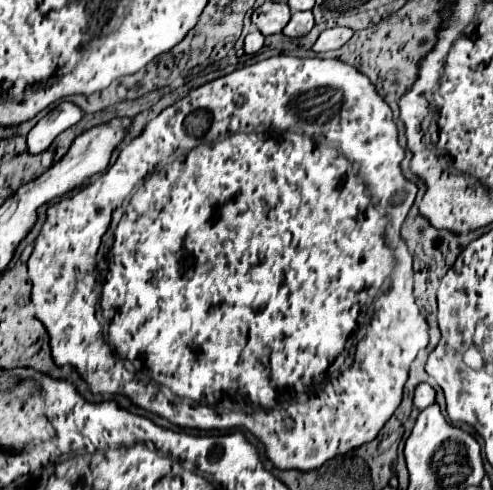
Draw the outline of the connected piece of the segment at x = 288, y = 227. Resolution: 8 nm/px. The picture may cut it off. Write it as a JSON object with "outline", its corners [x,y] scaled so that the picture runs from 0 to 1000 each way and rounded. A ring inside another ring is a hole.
{"outline":[[[578,112],[533,120],[525,129],[489,137],[456,157],[424,165],[383,186],[379,198],[371,198],[355,214],[327,227],[294,259],[286,276],[262,284],[245,300],[237,329],[225,341],[217,341],[197,369],[164,386],[156,398],[128,406],[124,414],[95,427],[95,451],[79,484],[71,488],[71,508],[59,524],[55,545],[59,545],[59,565],[67,573],[63,614],[67,614],[69,643],[79,647],[79,655],[99,676],[103,724],[112,729],[112,741],[148,745],[160,757],[160,765],[181,782],[193,806],[249,802],[274,827],[294,831],[310,843],[323,843],[363,871],[501,876],[538,904],[542,933],[566,957],[606,957],[606,961],[647,957],[659,941],[675,937],[680,929],[700,929],[704,920],[761,896],[769,876],[789,859],[789,851],[813,822],[817,790],[828,773],[838,733],[870,700],[866,655],[850,639],[834,598],[838,590],[834,565],[830,561],[817,565],[813,557],[797,553],[801,504],[789,500],[781,488],[785,451],[797,463],[797,476],[805,484],[809,459],[830,435],[846,394],[846,378],[838,378],[813,357],[809,333],[817,324],[817,304],[805,292],[805,259],[793,239],[797,231],[789,214],[765,194],[753,165],[736,149],[728,149],[716,133],[704,133],[688,120],[643,120],[643,116],[602,120],[602,116],[578,116]],[[262,402],[266,410],[254,427],[254,439],[245,443],[237,467],[221,476],[225,500],[217,500],[217,512],[201,529],[197,524],[201,504],[209,496],[213,476],[221,471],[225,435],[237,422],[245,422],[249,410]],[[201,561],[209,569],[209,606],[205,606],[205,578],[197,569]],[[793,561],[797,561],[793,590],[781,594],[769,610],[761,610],[765,594],[773,594],[781,565],[793,565]],[[201,614],[209,622],[213,651],[225,659],[221,692],[213,696],[205,692],[201,680],[193,684],[172,680],[172,676],[209,676],[205,659],[193,651],[193,627]],[[740,631],[744,635],[757,631],[744,680],[724,700],[724,712],[708,745],[696,757],[688,757],[700,729],[716,716],[712,692],[716,692],[716,680],[728,671],[724,647]],[[254,733],[270,737],[282,749],[278,761],[262,761],[262,753],[249,741]],[[335,790],[347,798],[351,810],[335,810]],[[570,798],[578,798],[582,806],[598,798],[615,806],[606,814],[594,814],[582,827],[582,835],[542,835],[521,827],[521,835],[505,839],[493,831],[509,822],[513,814],[533,814],[533,806],[550,806],[562,814]]]}

